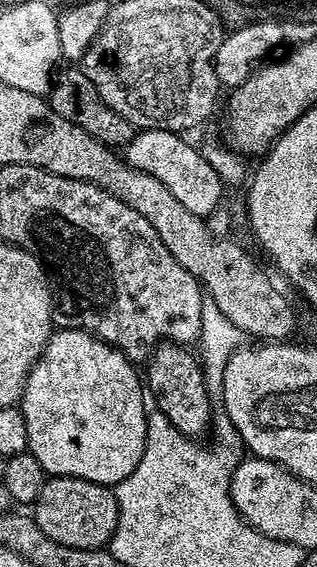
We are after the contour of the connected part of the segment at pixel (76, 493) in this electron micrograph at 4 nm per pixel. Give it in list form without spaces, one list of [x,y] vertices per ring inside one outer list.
[[[68,475],[48,478],[33,504],[33,518],[41,533],[73,549],[106,548],[111,541],[116,514],[115,492],[110,486]]]

